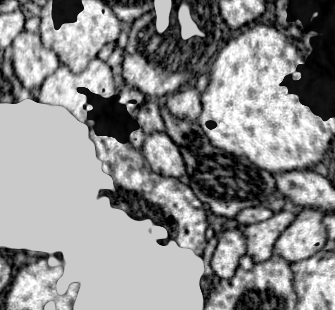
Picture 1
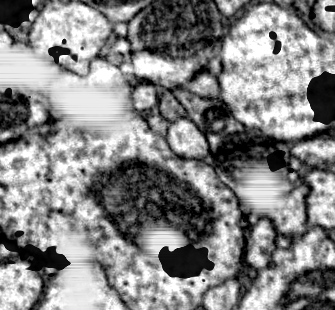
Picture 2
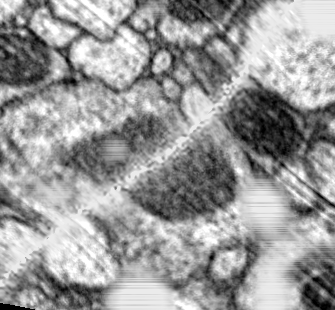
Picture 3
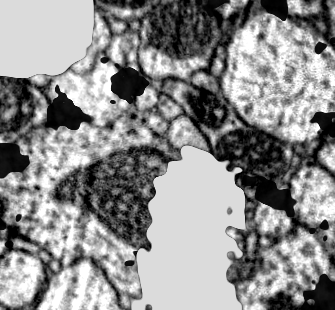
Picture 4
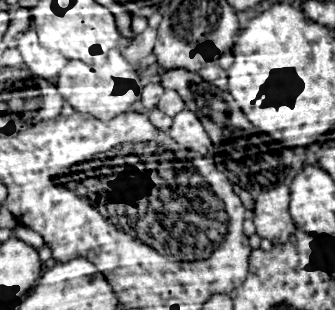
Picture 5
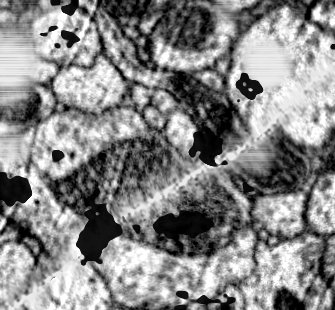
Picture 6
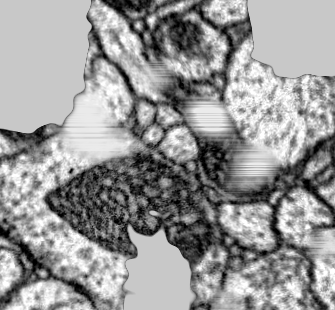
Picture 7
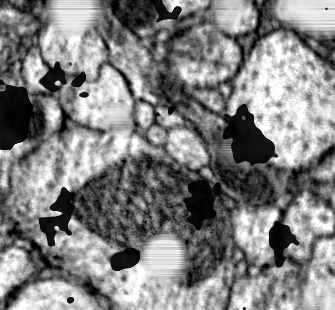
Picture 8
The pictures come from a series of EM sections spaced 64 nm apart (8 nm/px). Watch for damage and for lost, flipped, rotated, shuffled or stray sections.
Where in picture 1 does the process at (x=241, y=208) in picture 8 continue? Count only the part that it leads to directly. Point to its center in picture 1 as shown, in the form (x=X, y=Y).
(x=262, y=237)

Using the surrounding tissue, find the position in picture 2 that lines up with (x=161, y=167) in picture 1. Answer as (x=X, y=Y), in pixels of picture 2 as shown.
(x=187, y=152)

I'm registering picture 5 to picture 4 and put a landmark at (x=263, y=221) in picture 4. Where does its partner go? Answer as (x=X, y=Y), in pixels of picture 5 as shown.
(x=268, y=225)

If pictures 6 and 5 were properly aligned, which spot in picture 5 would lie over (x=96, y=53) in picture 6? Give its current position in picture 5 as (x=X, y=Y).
(x=109, y=48)

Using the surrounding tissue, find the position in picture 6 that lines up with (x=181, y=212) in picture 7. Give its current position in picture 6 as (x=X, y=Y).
(x=208, y=201)

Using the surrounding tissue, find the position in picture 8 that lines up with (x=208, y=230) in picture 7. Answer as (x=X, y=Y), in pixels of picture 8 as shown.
(x=224, y=244)

